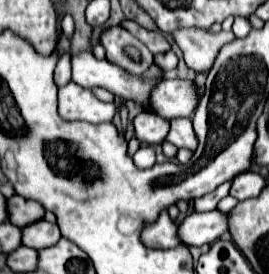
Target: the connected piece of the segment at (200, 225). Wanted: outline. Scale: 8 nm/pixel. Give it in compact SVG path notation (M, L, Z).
M221 210L187 214L179 224L179 238L185 246L211 244L229 232L229 214Z

